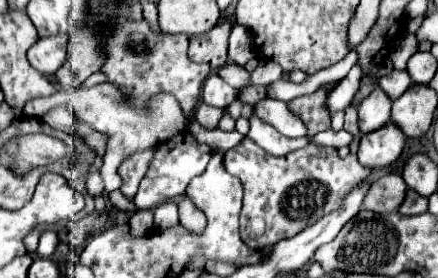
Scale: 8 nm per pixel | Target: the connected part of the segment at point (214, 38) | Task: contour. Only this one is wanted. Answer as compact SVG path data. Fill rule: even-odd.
M220 22L210 32L190 38L188 56L194 62L206 62L212 70L222 68L226 64L230 28L232 28L230 22Z

